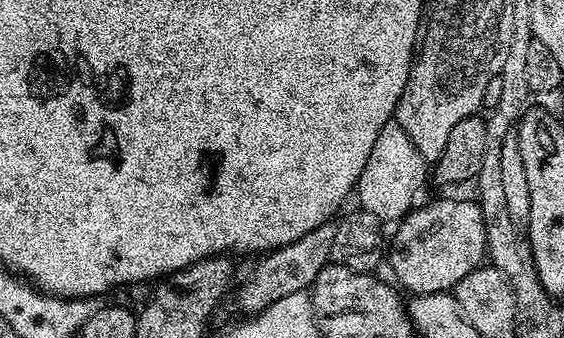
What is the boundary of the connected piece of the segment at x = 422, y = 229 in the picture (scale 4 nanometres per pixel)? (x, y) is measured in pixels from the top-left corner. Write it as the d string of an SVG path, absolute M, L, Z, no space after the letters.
M473 198L438 199L435 203L424 204L423 207L415 206L397 227L398 232L395 233L394 240L391 243L389 240L388 243L388 267L390 263L391 273L398 278L397 286L407 287L411 296L453 292L458 282L483 266L487 258L482 209Z

